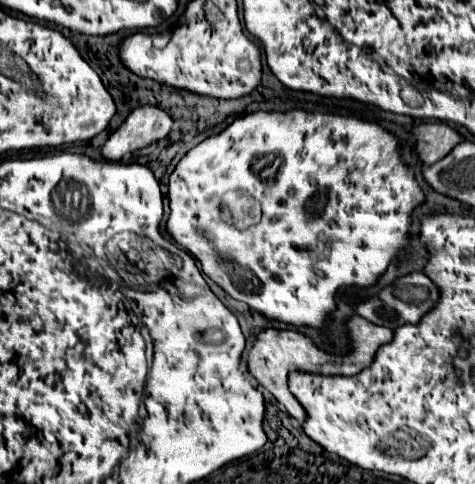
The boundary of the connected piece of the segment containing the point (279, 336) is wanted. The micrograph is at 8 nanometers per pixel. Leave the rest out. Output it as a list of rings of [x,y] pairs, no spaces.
[[[350,316],[346,320],[348,326],[348,338],[352,342],[350,350],[346,354],[332,354],[326,352],[322,348],[318,348],[310,336],[296,332],[296,330],[276,330],[276,328],[268,328],[264,332],[260,332],[252,344],[252,350],[248,354],[248,374],[260,384],[264,386],[278,404],[282,404],[286,408],[286,412],[296,418],[298,422],[306,420],[306,412],[304,408],[298,404],[298,400],[290,394],[288,386],[286,386],[286,376],[290,368],[298,368],[304,372],[320,372],[320,374],[344,374],[344,376],[354,376],[358,374],[364,366],[368,366],[374,360],[374,354],[378,350],[378,344],[386,344],[392,338],[392,330],[384,328],[384,326],[376,326],[370,324],[368,320],[360,318],[360,316]]]

